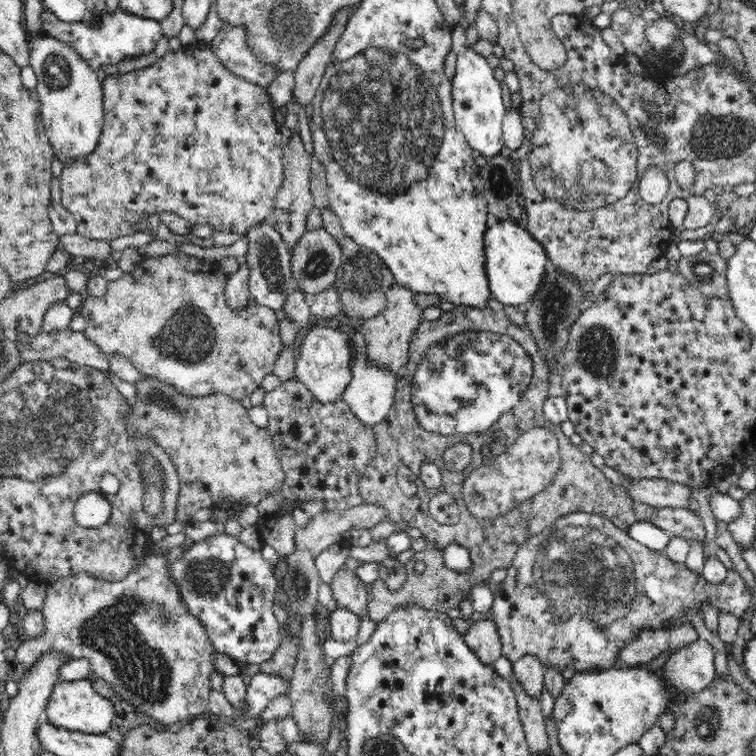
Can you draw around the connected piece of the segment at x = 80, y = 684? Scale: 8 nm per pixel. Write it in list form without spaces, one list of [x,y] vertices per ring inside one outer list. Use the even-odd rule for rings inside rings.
[[[92,678],[73,682],[60,681],[49,694],[45,712],[48,724],[57,729],[83,734],[105,734],[109,731],[112,718],[115,718],[112,702],[94,691]]]

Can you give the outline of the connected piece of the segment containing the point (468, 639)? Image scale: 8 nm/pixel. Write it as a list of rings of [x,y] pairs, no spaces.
[[[492,619],[479,620],[468,628],[464,635],[464,642],[477,655],[480,661],[491,665],[503,656],[499,630]]]

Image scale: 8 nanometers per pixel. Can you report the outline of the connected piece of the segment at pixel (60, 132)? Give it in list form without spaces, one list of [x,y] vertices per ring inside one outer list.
[[[32,36],[29,65],[37,76],[41,119],[50,148],[60,162],[82,161],[96,150],[104,124],[103,85],[98,75],[65,42],[54,37]]]

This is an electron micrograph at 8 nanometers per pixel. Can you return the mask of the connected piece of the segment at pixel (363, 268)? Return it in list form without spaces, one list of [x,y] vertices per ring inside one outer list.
[[[321,209],[323,227],[334,238],[341,248],[342,266],[338,268],[335,278],[335,289],[340,295],[342,303],[342,315],[344,318],[371,319],[385,309],[385,294],[391,288],[393,281],[392,272],[388,269],[373,249],[358,245],[352,241],[341,228],[341,221],[335,213],[329,209]]]

